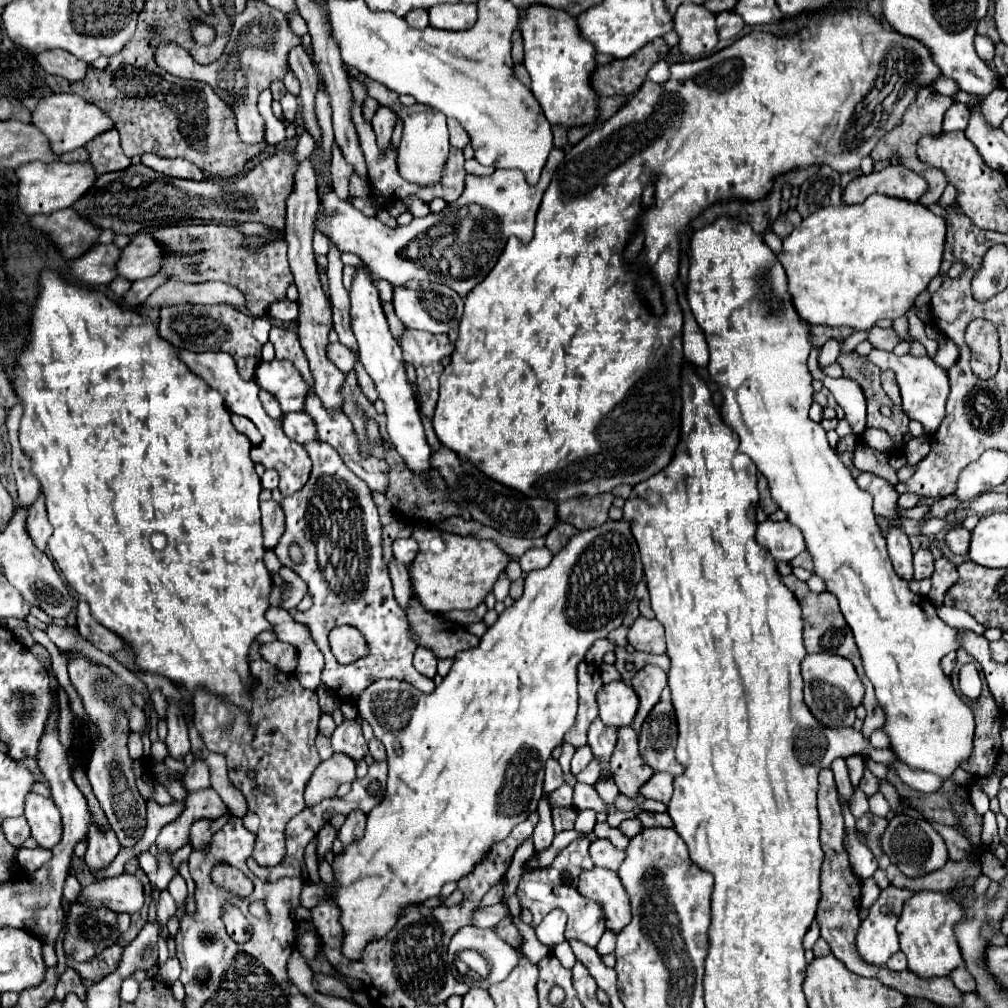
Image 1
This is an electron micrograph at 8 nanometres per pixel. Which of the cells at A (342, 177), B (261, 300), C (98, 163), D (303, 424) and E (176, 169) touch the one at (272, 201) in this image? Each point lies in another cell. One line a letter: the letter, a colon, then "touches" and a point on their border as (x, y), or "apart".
A: apart
B: touches (165, 226)
C: touches (114, 171)
D: apart
E: touches (170, 175)

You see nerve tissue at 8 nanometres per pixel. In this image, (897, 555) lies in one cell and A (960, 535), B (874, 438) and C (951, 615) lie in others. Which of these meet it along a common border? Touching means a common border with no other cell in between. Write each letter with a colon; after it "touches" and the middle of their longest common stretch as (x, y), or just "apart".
A: apart
B: apart
C: apart

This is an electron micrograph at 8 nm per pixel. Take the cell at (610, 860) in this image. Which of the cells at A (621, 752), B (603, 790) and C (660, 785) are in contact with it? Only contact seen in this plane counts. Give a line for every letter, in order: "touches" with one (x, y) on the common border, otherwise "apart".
A: apart
B: apart
C: apart

